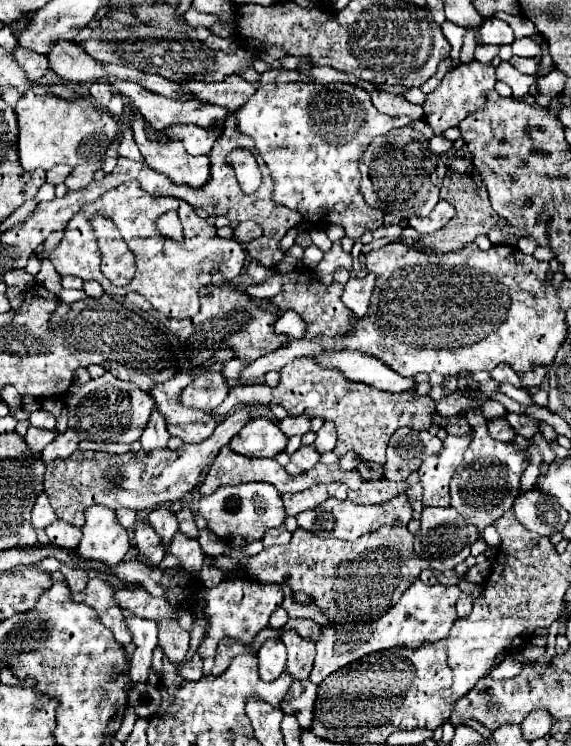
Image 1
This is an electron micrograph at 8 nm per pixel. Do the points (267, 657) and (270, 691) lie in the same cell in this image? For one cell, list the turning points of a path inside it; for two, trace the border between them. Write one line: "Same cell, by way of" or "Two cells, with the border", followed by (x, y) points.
Two cells, with the border (257, 676), (266, 682), (271, 682), (276, 680), (285, 671)

